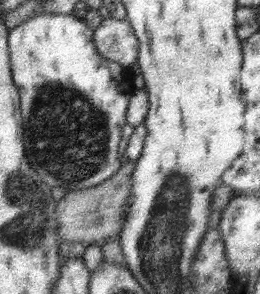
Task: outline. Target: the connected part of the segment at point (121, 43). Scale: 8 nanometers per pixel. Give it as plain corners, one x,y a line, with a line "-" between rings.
107,18
94,30
97,53
113,62
129,67
138,60
139,42
126,19

